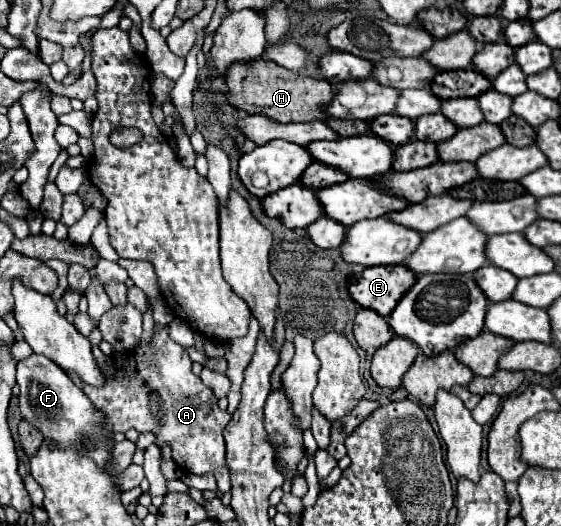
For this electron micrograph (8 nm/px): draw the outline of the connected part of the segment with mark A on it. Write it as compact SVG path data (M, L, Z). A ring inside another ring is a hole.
M155 325L149 343L139 341L139 345L135 345L135 349L121 361L107 357L107 363L113 367L113 379L105 377L101 387L85 385L77 373L67 373L73 383L91 399L93 407L105 415L105 427L115 433L125 433L129 429L153 433L157 447L171 447L177 467L195 475L213 473L219 491L231 491L223 441L223 429L231 421L231 415L219 409L213 391L205 387L197 375L193 375L187 349L169 337L167 325ZM153 393L157 393L161 399L161 419L155 419L149 409Z

